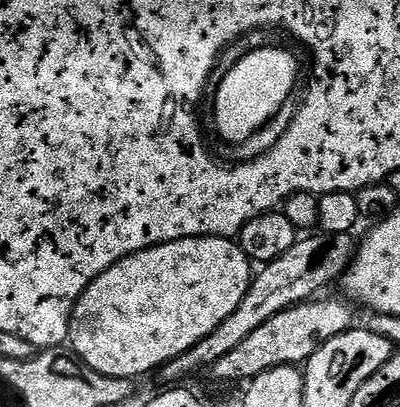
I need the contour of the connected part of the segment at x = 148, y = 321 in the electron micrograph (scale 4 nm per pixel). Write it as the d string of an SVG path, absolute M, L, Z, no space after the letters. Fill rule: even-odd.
M187 237L126 255L126 259L102 271L76 301L68 328L71 352L107 377L140 379L143 373L155 374L167 361L190 351L206 335L222 327L238 311L238 303L246 299L253 276L253 262L230 237Z

